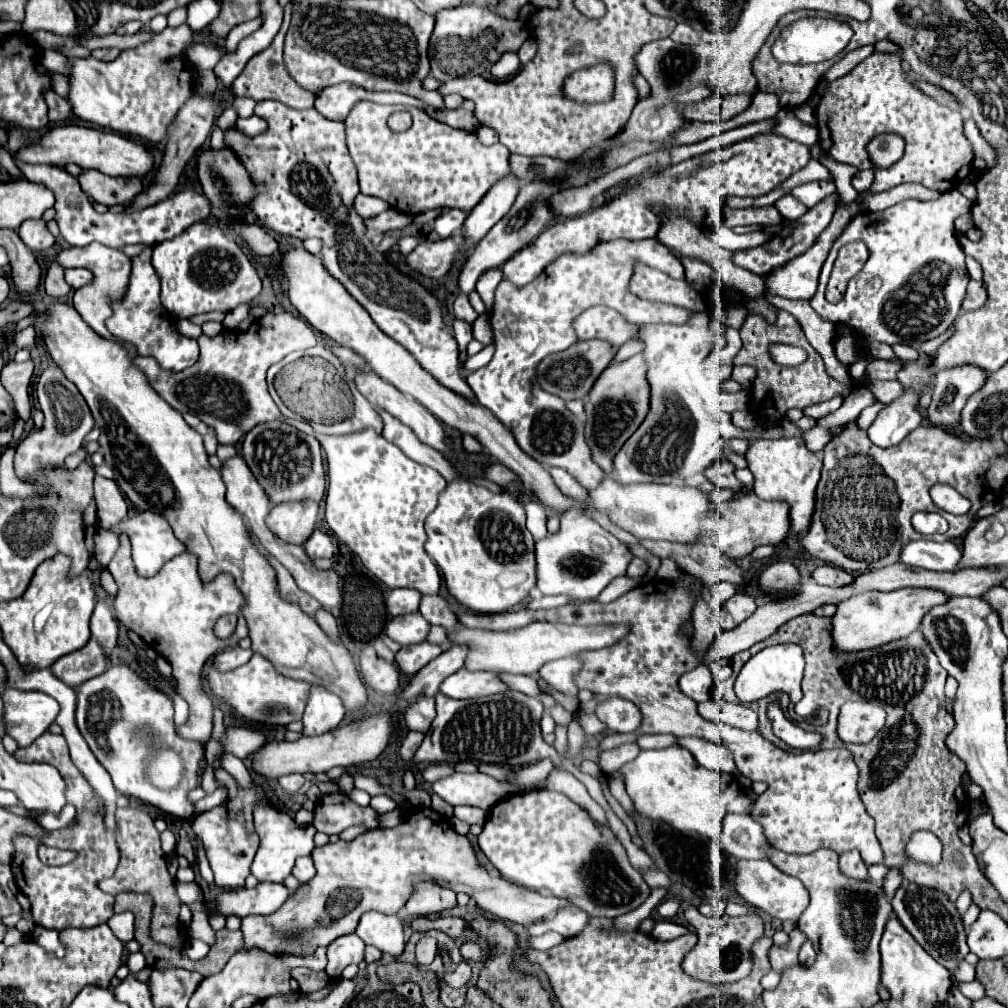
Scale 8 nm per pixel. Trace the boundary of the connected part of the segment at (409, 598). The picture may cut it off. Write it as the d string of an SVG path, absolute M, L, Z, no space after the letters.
M393 589L386 599L387 613L391 617L415 611L419 607L419 591L415 589Z

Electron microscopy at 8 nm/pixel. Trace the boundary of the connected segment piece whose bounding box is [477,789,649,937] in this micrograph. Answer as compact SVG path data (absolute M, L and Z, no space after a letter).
M529 789L499 801L489 811L477 843L503 879L533 891L547 889L551 895L583 909L572 911L564 907L553 919L529 925L529 935L555 931L563 937L573 937L583 929L589 915L615 919L637 909L649 897L643 875L631 867L613 831L559 791Z

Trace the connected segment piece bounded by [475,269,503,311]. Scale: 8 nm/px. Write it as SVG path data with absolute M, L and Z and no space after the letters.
M489 269L489 271L485 271L485 273L479 277L479 281L476 283L475 289L477 289L477 293L481 295L483 303L487 305L487 311L491 309L493 293L495 293L495 289L497 289L497 285L499 285L501 279L503 279L503 271L501 271L501 269Z

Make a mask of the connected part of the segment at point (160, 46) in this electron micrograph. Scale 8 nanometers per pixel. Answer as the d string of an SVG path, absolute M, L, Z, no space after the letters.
M183 23L179 27L165 27L161 33L157 33L153 37L151 43L139 45L137 49L121 51L121 55L111 63L103 63L93 57L73 59L69 73L67 73L67 79L69 79L67 101L71 103L73 113L83 121L89 121L89 123L95 123L101 127L109 127L109 129L125 133L125 135L143 137L151 143L163 141L167 135L167 125L175 119L179 107L191 97L191 91L193 91L195 69L183 57L183 49L191 41L191 37L193 37L191 27L187 23Z

